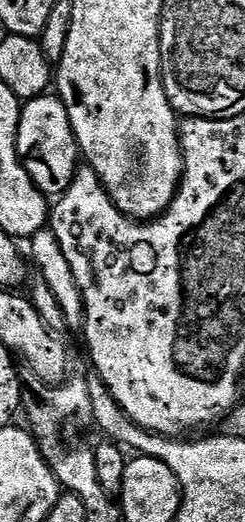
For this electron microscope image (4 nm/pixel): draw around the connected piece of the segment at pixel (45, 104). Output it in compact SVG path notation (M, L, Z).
M49 97L30 98L22 105L17 129L17 153L21 155L25 170L42 194L60 196L79 169L79 151L67 108L61 103L60 97Z

